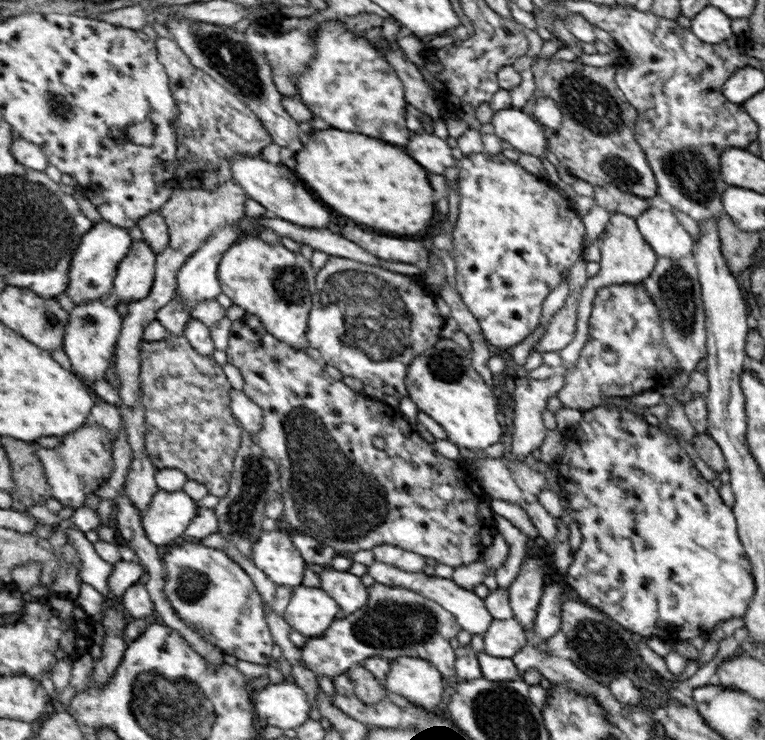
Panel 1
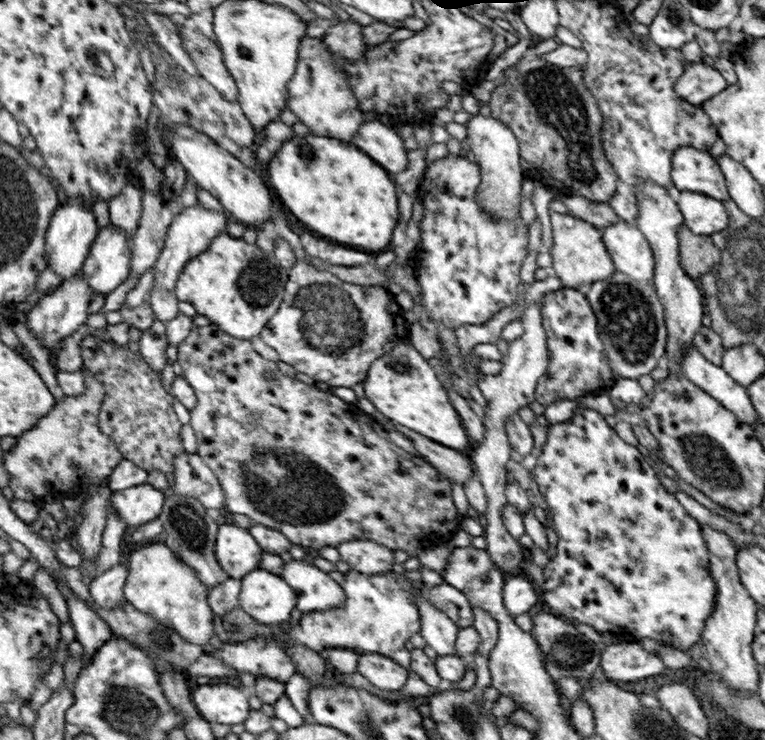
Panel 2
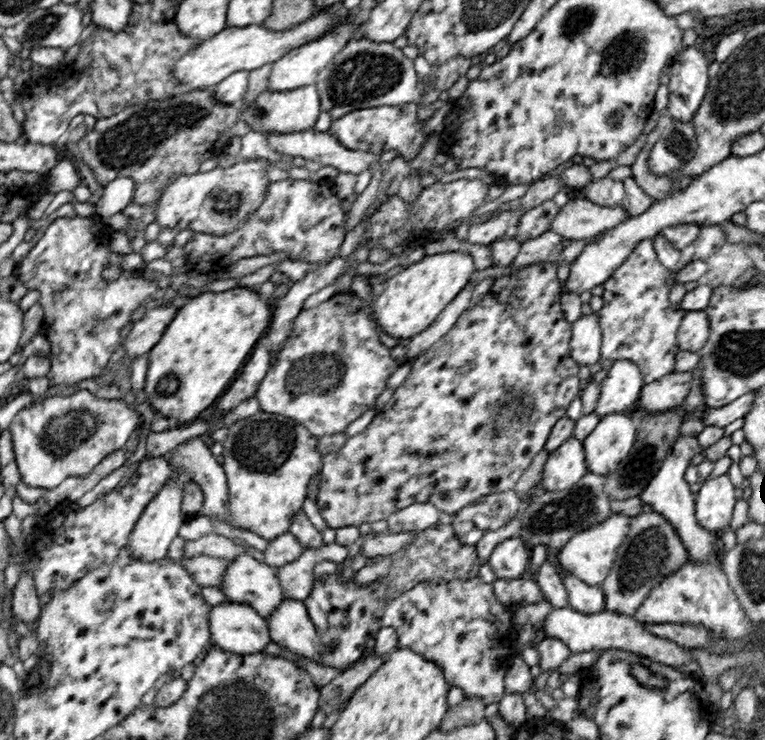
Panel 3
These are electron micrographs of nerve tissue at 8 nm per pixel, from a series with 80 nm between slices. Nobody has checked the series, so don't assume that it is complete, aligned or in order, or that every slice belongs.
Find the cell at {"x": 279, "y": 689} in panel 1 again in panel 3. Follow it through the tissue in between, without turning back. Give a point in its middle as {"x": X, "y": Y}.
{"x": 715, "y": 505}

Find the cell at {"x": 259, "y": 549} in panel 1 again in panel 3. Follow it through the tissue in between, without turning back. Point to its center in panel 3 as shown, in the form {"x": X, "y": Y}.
{"x": 565, "y": 465}

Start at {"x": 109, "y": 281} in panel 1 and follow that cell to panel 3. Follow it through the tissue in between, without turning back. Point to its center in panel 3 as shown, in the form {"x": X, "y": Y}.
{"x": 235, "y": 626}

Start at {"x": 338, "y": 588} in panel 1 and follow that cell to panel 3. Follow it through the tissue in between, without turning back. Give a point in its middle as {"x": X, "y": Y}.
{"x": 620, "y": 389}

